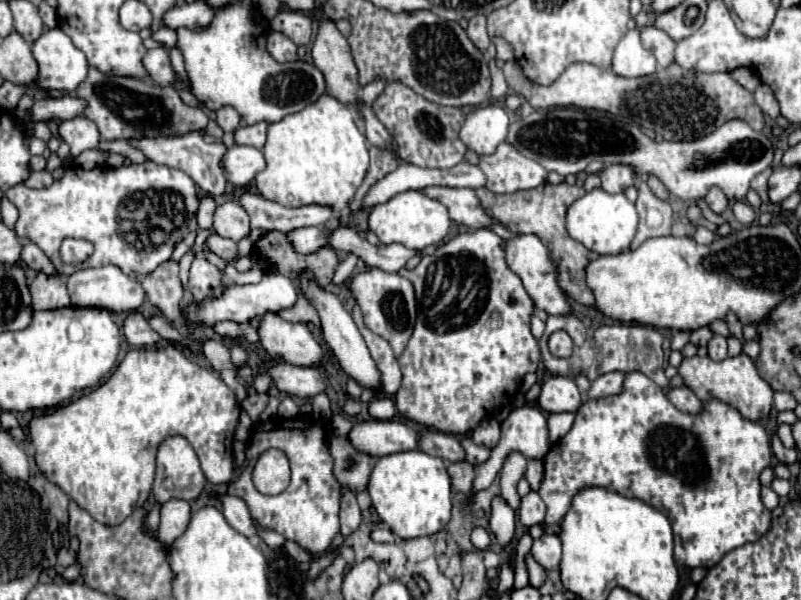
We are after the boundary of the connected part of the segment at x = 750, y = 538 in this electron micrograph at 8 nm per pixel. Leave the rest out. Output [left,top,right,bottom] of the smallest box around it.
[539,373,773,567]

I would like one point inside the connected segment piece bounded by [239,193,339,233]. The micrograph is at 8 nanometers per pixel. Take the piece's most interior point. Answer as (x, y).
(265, 214)

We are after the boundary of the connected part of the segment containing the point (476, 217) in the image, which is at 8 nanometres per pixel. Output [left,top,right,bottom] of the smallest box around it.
[421,187,497,229]

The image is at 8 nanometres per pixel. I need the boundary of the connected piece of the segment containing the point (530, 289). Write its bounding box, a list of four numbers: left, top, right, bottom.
[503,235,569,315]

